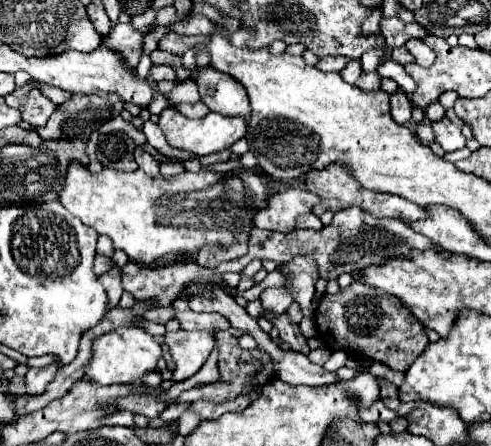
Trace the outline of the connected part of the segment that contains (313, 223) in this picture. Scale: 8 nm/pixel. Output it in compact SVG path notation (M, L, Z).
M313 212L299 216L299 222L297 222L297 228L313 228L313 230L319 230L321 226L323 226L321 220Z

